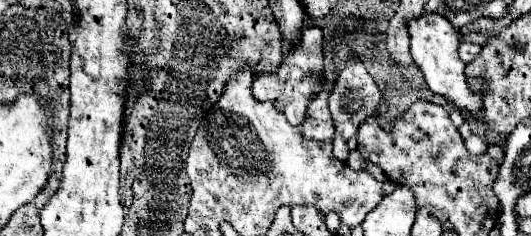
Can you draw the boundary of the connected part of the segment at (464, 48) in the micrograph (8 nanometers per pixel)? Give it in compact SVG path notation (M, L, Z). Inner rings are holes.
M461 44L459 46L459 56L461 56L463 62L469 64L479 54L479 50L481 50L481 46L477 46L477 44Z

